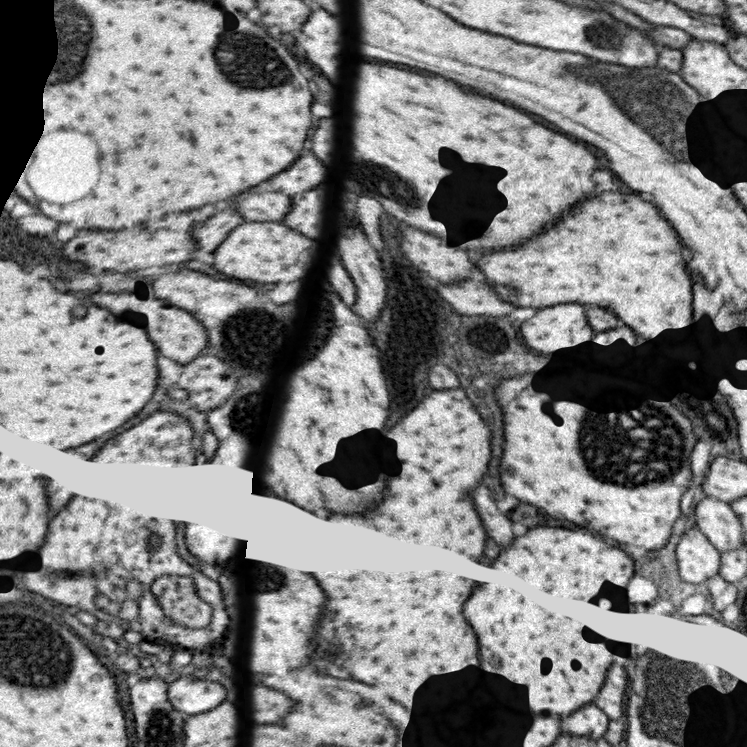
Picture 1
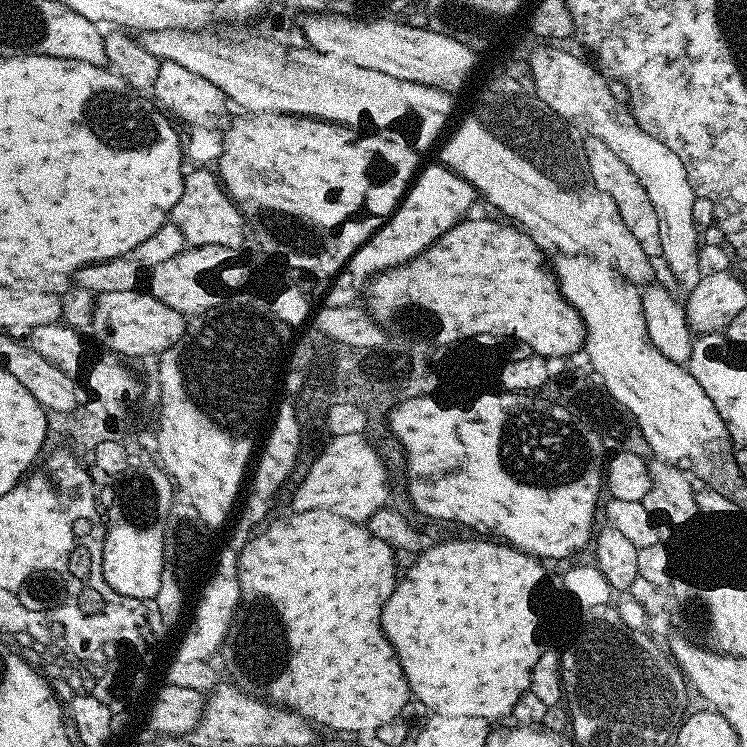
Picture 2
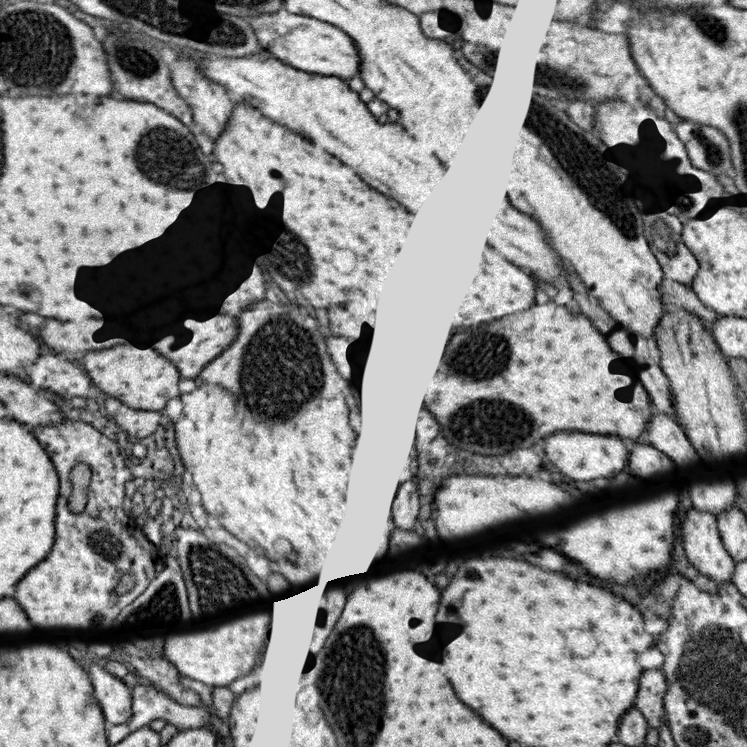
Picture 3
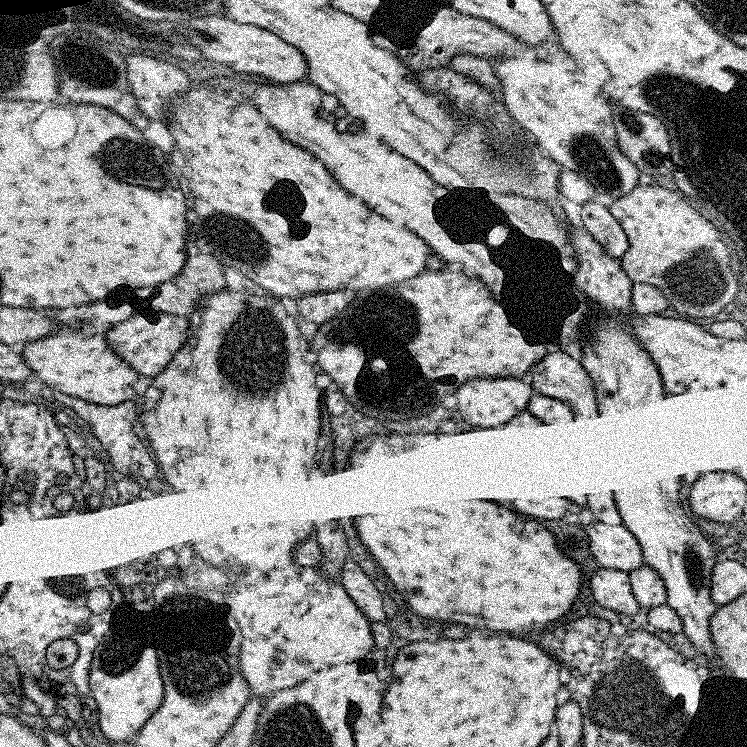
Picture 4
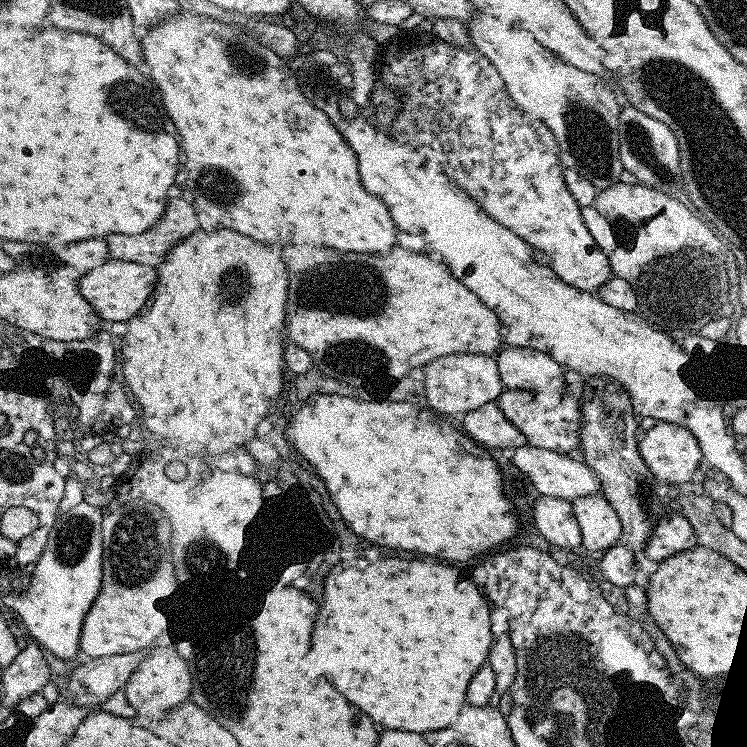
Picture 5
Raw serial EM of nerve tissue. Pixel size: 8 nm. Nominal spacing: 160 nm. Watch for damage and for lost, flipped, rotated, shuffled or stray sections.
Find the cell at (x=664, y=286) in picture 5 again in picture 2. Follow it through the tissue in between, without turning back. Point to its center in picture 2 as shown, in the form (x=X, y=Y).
(x=611, y=176)

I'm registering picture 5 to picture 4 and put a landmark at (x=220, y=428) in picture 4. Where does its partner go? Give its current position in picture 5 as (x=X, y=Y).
(x=196, y=375)

